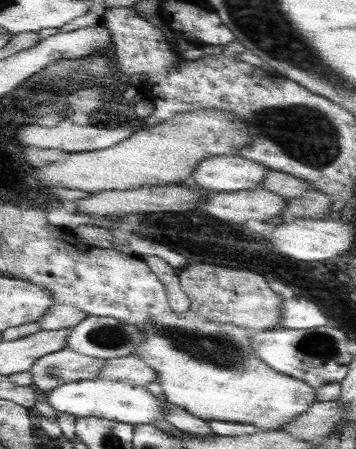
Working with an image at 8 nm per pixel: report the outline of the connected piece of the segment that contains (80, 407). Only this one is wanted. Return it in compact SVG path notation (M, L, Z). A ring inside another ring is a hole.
M93 379L69 381L45 394L45 400L55 410L68 413L76 418L95 417L126 423L129 425L145 425L163 419L166 402L153 396L145 387L132 385L130 382Z

